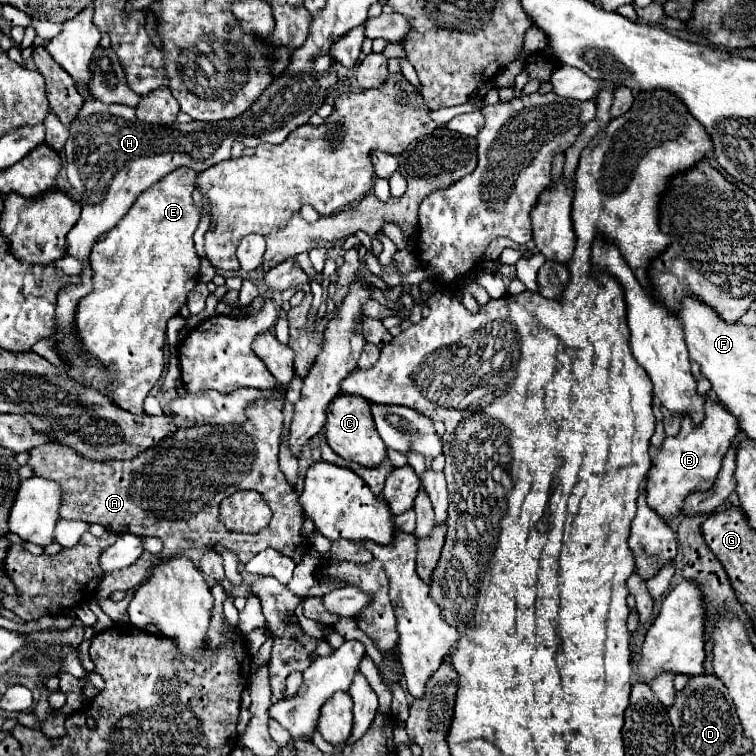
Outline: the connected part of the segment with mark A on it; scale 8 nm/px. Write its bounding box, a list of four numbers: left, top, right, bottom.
[30,397,303,565]

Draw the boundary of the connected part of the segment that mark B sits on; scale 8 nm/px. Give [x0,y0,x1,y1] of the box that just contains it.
[646,399,738,523]

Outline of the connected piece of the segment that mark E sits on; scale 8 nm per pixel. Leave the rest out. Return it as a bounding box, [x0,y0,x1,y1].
[76,167,200,415]

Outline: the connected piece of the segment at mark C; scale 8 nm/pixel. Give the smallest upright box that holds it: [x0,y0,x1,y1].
[324,395,386,467]

